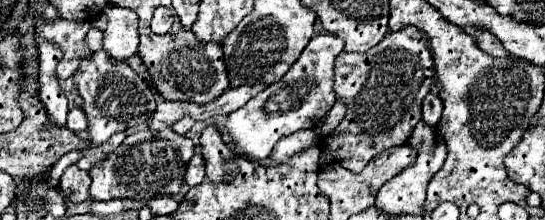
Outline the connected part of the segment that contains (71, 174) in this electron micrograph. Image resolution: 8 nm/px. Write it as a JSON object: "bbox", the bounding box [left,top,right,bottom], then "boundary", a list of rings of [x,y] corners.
{"bbox":[61,164,91,204],"boundary":[[[75,164],[69,166],[61,178],[61,192],[65,194],[67,200],[71,200],[73,204],[81,204],[85,200],[91,198],[89,194],[89,186],[91,186],[91,178],[87,172],[79,170]]]}

